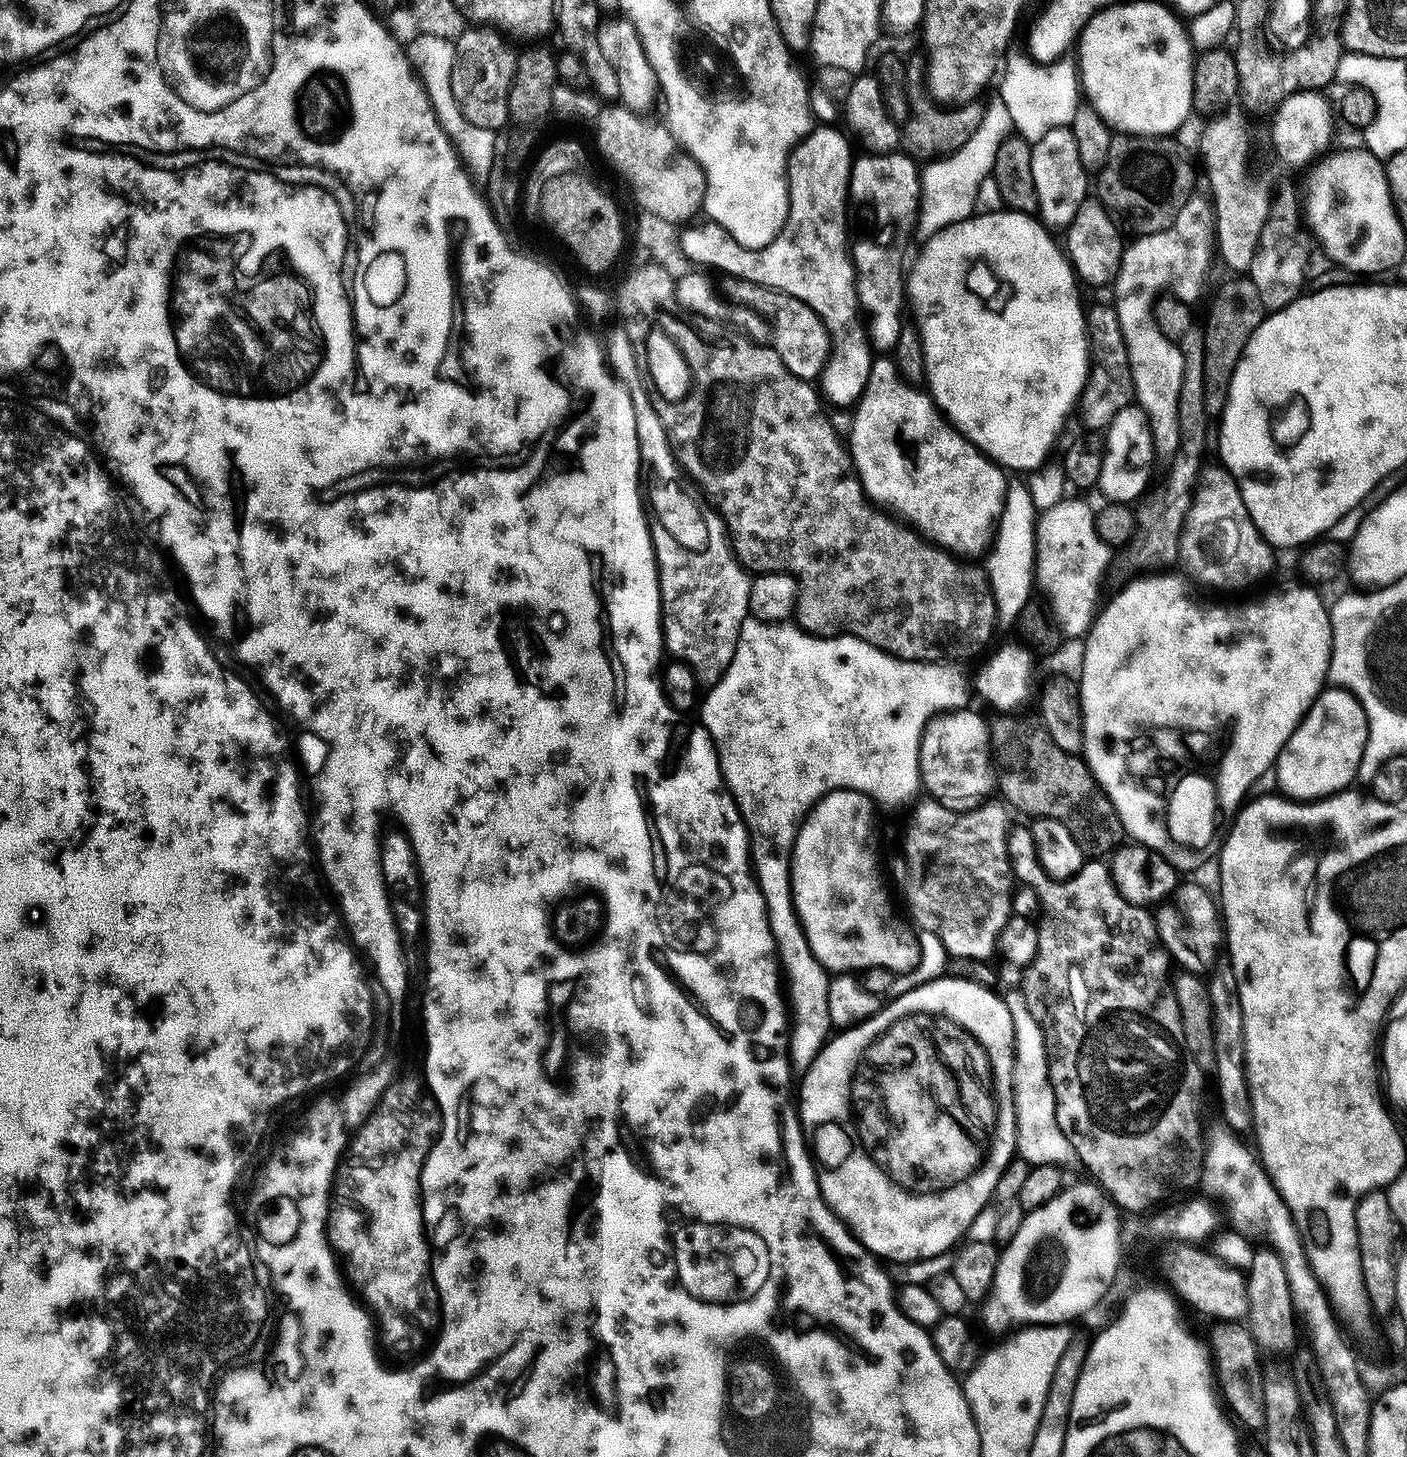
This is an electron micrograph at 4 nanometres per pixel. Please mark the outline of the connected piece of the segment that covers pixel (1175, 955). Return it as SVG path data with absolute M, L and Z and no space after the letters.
M1177 883L1175 891L1170 896L1170 902L1164 902L1155 909L1154 912L1154 932L1158 937L1163 949L1168 953L1173 961L1176 960L1181 965L1183 971L1204 974L1213 967L1218 958L1216 947L1222 944L1222 924L1218 919L1218 904L1212 896L1200 884L1183 884Z

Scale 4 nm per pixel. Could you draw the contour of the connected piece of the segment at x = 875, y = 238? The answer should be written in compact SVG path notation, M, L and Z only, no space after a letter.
M899 151L887 154L864 154L852 165L852 181L848 183L850 197L850 255L856 270L856 299L866 317L868 339L875 351L888 354L900 337L900 311L906 308L906 260L904 251L908 239L914 236L916 213L920 211L920 172L917 161Z

